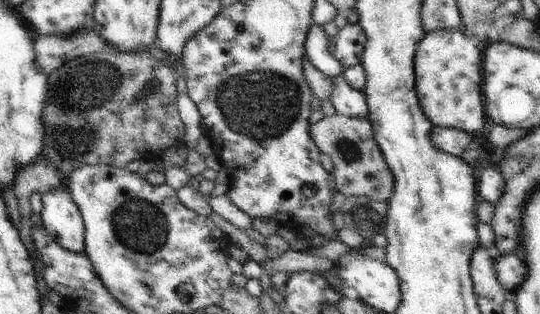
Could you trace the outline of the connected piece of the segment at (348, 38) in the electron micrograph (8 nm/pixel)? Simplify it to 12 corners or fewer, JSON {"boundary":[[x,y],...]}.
{"boundary":[[357,23],[337,33],[333,56],[343,70],[359,65],[367,44]]}

